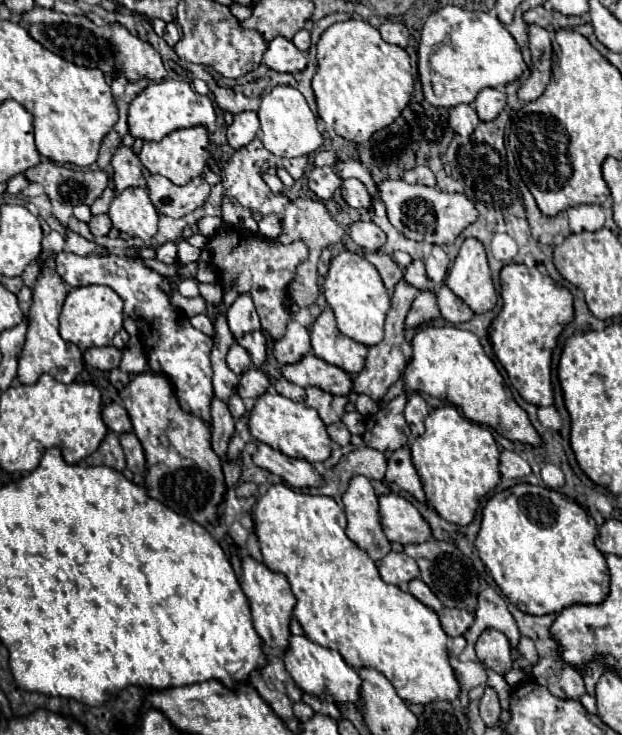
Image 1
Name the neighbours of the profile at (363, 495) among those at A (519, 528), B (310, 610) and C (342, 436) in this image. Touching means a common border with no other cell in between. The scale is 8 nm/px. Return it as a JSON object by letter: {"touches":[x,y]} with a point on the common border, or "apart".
{"A":"apart","B":{"touches":[349,537]},"C":"apart"}

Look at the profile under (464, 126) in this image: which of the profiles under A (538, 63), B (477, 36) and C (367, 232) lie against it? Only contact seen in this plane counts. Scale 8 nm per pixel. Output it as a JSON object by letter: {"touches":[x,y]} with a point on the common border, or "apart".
{"A":"apart","B":{"touches":[461,103]},"C":"apart"}

